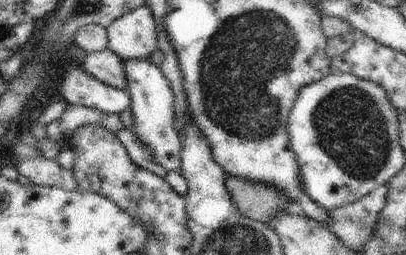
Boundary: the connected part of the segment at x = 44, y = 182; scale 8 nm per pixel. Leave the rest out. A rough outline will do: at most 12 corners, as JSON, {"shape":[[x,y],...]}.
{"shape":[[44,156],[17,171],[42,187],[76,191],[73,171]]}

